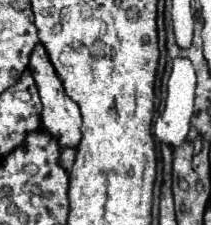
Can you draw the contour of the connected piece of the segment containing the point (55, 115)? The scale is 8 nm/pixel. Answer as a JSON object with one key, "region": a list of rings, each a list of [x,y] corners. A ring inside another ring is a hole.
{"region":[[[37,43],[35,49],[33,49],[31,61],[29,61],[29,69],[33,73],[33,79],[37,83],[37,89],[39,89],[39,95],[41,95],[41,103],[43,103],[43,113],[41,113],[43,129],[49,131],[51,135],[55,135],[59,139],[61,147],[77,147],[79,141],[81,141],[81,113],[79,113],[79,107],[77,107],[75,101],[71,101],[65,95],[63,83],[57,77],[55,67],[51,65],[49,55],[47,55],[47,51],[45,51],[45,47],[41,43]]]}

